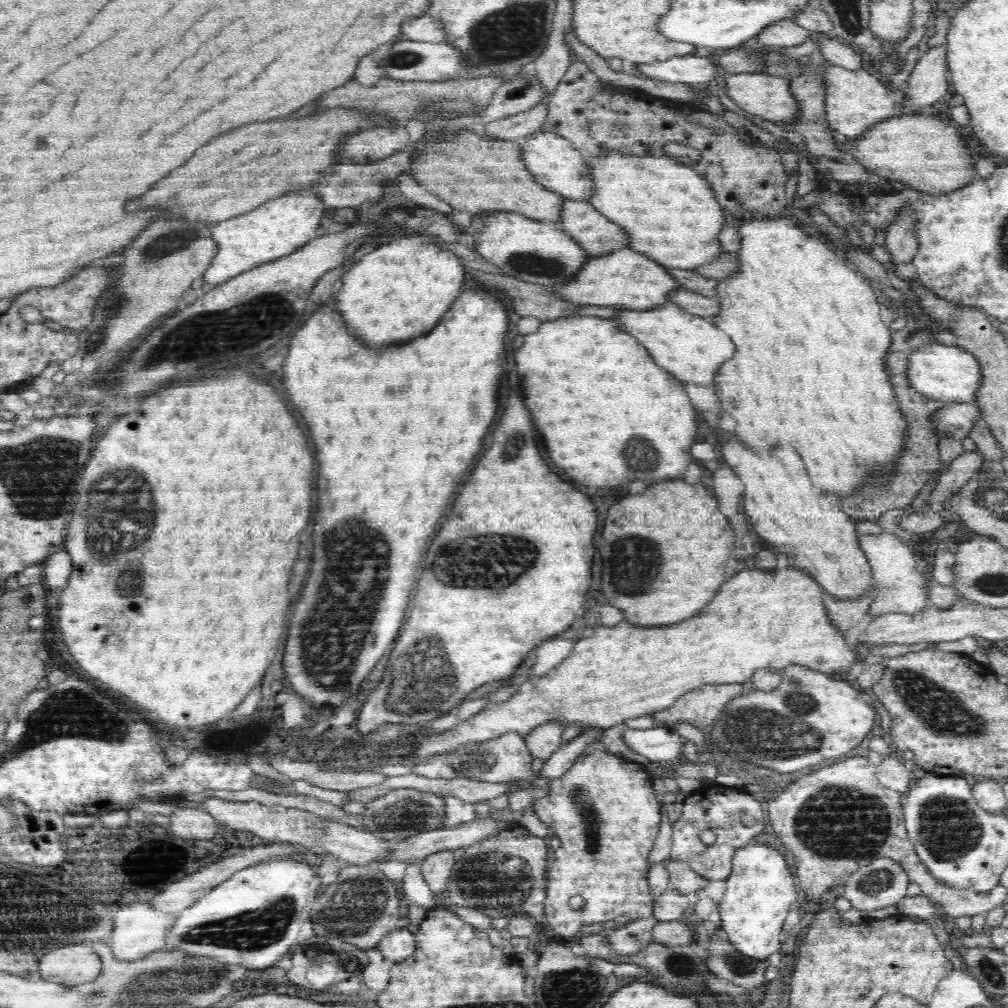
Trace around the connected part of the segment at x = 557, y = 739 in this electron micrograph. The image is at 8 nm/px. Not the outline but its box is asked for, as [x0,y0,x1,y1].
[525,721,564,761]

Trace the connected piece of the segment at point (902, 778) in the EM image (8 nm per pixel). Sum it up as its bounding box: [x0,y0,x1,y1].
[877,754,913,794]

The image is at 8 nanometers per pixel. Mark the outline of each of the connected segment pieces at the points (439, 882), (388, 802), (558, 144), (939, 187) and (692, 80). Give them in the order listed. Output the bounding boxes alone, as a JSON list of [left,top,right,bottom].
[[423,850,457,901],[358,788,446,838],[522,132,596,201],[836,114,977,196],[636,55,724,86]]

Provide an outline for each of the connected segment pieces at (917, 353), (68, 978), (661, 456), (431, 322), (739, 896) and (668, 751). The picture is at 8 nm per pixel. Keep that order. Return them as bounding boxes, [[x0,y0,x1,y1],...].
[[905,343,984,404],[40,944,102,985],[514,314,698,486],[336,236,467,346],[717,844,796,961],[622,726,684,762]]

